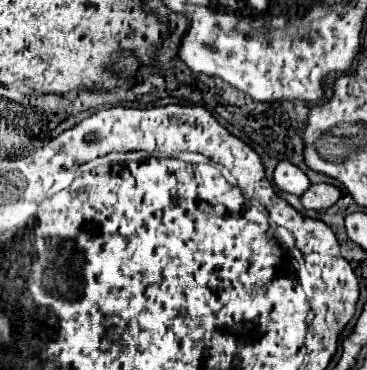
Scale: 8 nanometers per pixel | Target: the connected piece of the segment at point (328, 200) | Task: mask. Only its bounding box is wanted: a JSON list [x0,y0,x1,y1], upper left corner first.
[300,183,340,211]

